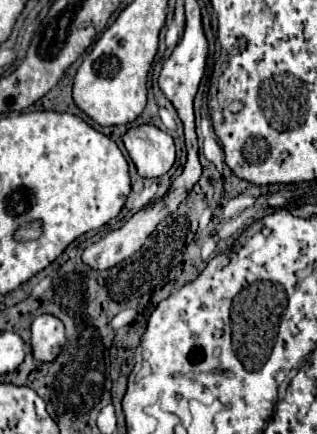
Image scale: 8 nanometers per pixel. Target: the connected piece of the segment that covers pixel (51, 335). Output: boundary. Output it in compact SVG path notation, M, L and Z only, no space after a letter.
M40 315L32 321L32 353L38 361L54 361L66 343L64 325L54 315Z

